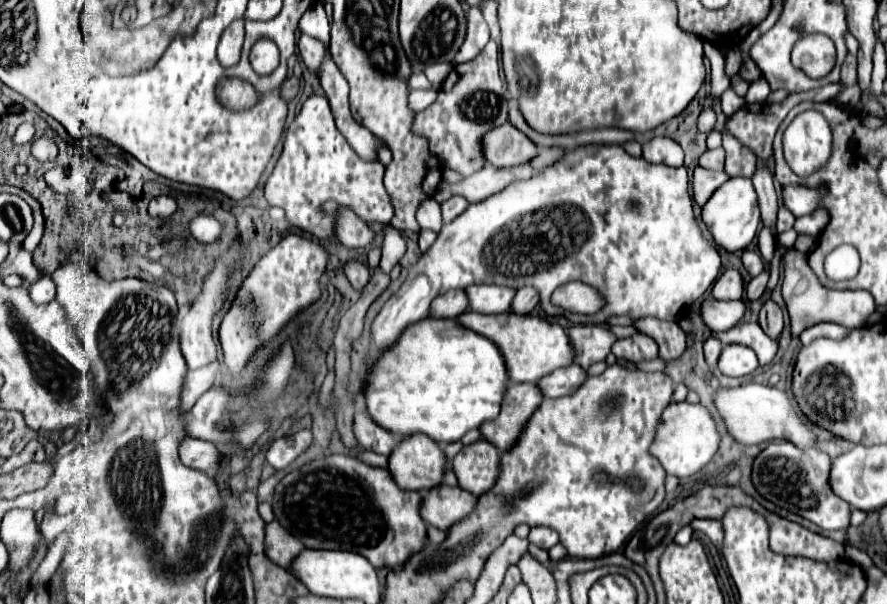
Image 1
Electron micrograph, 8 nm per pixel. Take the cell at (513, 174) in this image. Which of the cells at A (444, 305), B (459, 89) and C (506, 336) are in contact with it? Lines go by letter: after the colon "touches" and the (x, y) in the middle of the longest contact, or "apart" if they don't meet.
A: apart
B: touches (475, 172)
C: apart

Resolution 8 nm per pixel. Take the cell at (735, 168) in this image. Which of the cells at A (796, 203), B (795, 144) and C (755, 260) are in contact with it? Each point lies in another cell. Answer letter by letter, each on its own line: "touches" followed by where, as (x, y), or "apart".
A: apart
B: apart
C: apart

